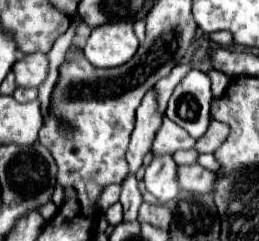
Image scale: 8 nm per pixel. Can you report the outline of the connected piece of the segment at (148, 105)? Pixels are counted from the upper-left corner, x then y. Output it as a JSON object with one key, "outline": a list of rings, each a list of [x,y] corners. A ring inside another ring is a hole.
{"outline":[[[147,91],[147,95],[143,97],[143,101],[137,109],[135,129],[131,133],[131,143],[127,149],[127,163],[129,163],[131,175],[135,175],[137,169],[143,165],[143,157],[151,151],[153,137],[161,125],[161,115],[155,109],[157,109],[155,93]]]}

